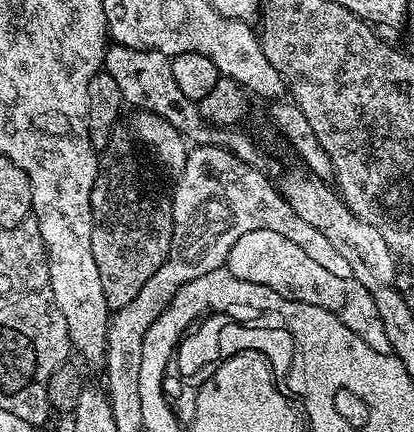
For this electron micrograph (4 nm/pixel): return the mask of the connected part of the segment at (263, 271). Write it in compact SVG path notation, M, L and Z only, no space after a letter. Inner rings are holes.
M271 229L243 233L243 237L231 245L227 269L239 277L239 281L251 281L279 293L284 299L327 309L327 313L339 317L339 321L343 321L343 325L347 325L355 337L367 341L375 353L390 354L389 342L383 333L383 321L371 293L363 289L363 285L359 285L359 281L353 277L334 277L328 269L323 269L323 265L307 257L299 245L287 241L283 233L275 233Z

